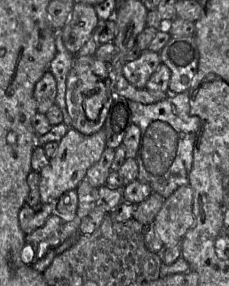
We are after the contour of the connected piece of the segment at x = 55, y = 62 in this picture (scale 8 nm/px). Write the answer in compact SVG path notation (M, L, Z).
M56 31L56 54L52 59L48 72L56 79L57 94L55 98L55 105L58 106L63 114L63 123L71 127L71 120L67 112L65 94L67 76L73 65L75 55L70 53L61 38L61 31Z

